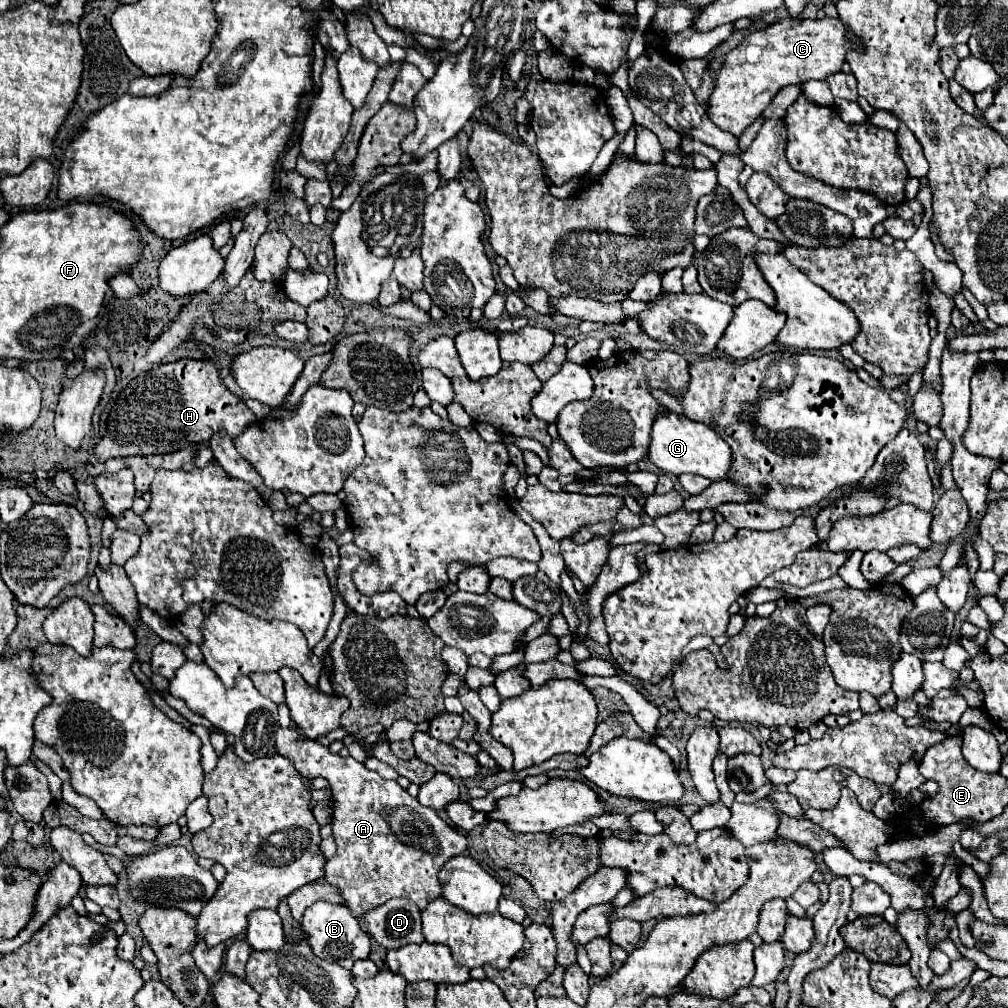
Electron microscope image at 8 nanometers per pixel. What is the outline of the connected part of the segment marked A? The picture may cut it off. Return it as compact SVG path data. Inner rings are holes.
M297 727L279 729L275 747L279 755L291 759L301 777L323 777L331 785L337 853L325 865L325 881L339 889L353 917L363 917L395 897L407 897L419 909L441 897L437 877L441 865L467 851L467 837L461 831L445 823L435 809L419 805L396 781L379 777L353 757L333 755Z

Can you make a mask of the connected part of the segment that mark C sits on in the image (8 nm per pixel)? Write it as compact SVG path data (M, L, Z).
M839 17L811 19L781 19L761 31L751 33L733 49L717 77L717 87L709 99L709 119L723 131L739 137L771 103L775 93L787 85L801 85L809 79L827 79L841 71L847 63L847 53L855 43L847 37L849 29Z

